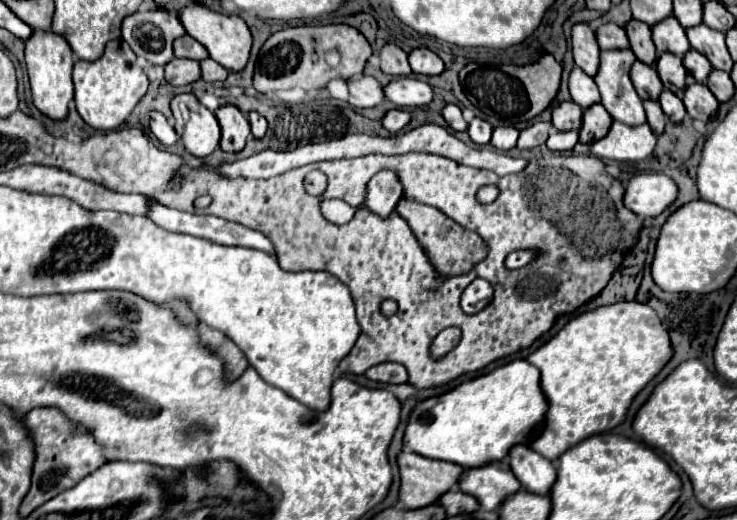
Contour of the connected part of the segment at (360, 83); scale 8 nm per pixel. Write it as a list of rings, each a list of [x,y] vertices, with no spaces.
[[[362,75],[360,79],[350,79],[348,89],[350,89],[348,103],[354,107],[374,107],[384,101],[382,85],[374,77]]]

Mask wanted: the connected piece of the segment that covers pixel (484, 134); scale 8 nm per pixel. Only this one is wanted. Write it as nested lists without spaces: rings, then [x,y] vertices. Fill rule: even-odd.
[[[476,117],[476,119],[468,125],[468,135],[470,135],[470,139],[472,139],[476,145],[488,145],[488,143],[490,143],[490,137],[492,137],[492,125]]]

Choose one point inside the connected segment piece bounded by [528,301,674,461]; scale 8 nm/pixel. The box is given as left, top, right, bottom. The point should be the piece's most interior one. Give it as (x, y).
(591, 371)

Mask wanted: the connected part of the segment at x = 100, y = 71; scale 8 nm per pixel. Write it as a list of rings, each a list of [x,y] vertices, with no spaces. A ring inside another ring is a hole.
[[[124,39],[110,41],[106,51],[96,61],[76,59],[74,63],[74,101],[80,117],[94,129],[116,129],[120,127],[136,103],[148,89],[148,77],[136,63],[136,55]]]

